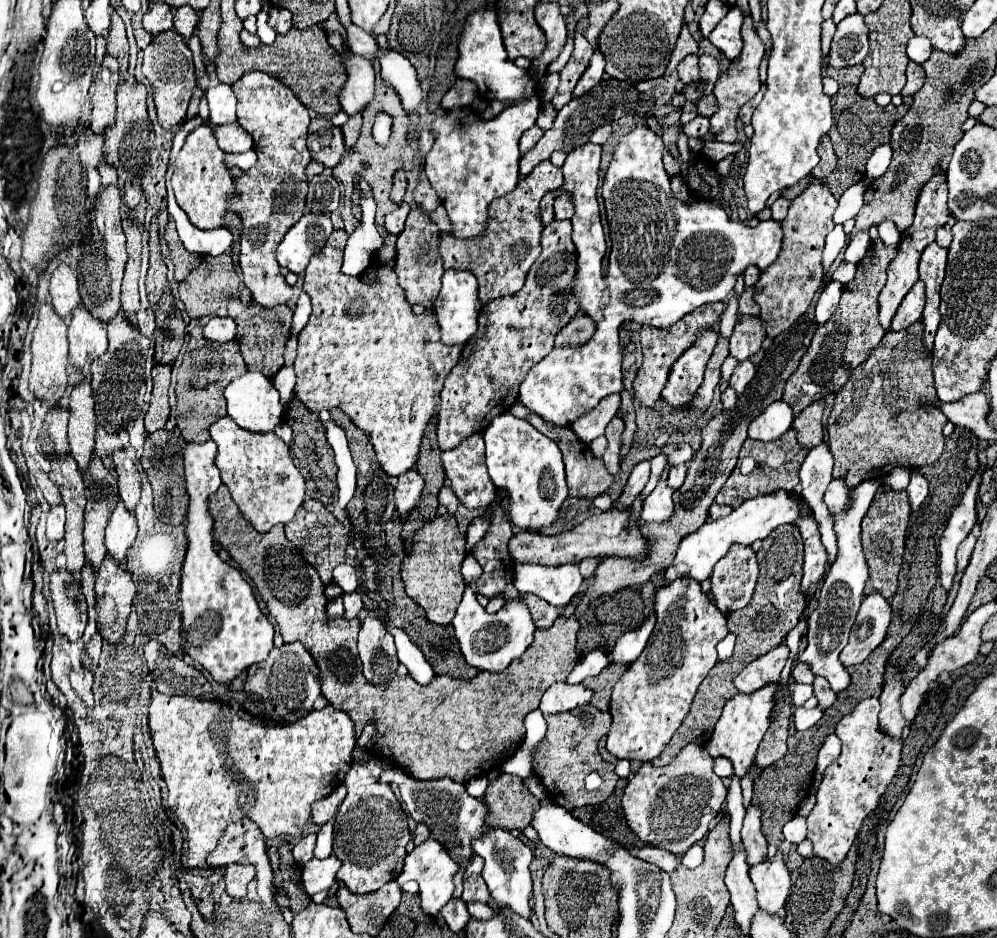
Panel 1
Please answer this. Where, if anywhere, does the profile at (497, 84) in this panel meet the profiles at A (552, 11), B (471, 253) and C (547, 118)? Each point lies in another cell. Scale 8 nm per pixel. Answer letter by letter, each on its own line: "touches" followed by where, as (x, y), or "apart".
A: touches (530, 77)
B: touches (487, 214)
C: touches (538, 113)

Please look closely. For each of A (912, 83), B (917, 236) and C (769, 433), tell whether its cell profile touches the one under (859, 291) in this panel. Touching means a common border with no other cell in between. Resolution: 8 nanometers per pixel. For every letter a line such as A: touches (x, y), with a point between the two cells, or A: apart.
A: apart
B: touches (882, 289)
C: touches (789, 406)

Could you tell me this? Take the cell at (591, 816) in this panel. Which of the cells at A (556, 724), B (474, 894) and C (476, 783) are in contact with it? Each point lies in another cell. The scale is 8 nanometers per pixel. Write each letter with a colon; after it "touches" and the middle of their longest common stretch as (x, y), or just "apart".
A: touches (598, 803)
B: apart
C: apart

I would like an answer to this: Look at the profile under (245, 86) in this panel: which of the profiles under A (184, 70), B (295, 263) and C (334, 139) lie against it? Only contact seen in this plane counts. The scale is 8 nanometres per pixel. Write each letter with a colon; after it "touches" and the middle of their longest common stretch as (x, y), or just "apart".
A: apart
B: touches (282, 239)
C: touches (306, 141)

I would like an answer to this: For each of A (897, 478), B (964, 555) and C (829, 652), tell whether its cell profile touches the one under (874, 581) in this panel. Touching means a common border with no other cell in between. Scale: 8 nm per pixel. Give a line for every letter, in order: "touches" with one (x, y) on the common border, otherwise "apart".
A: touches (892, 488)
B: apart
C: touches (860, 536)

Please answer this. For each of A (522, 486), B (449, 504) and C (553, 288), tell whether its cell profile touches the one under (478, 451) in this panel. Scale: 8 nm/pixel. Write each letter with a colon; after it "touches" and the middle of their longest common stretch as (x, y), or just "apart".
A: touches (486, 464)
B: touches (454, 492)
C: touches (463, 440)

